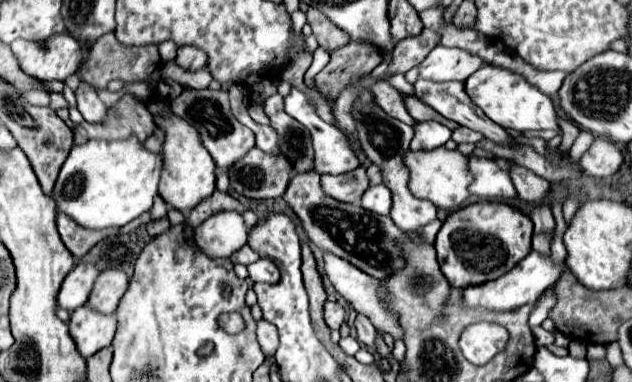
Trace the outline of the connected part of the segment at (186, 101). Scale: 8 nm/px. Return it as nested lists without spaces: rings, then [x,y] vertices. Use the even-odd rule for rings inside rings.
[[[183,89],[183,93],[171,103],[171,111],[177,117],[191,123],[199,131],[203,147],[209,151],[209,155],[213,157],[213,161],[221,169],[227,169],[229,165],[233,165],[233,161],[241,159],[251,147],[255,147],[253,133],[245,125],[241,125],[237,121],[237,117],[233,115],[227,91],[221,91],[221,89],[199,89],[199,91],[197,89]]]

